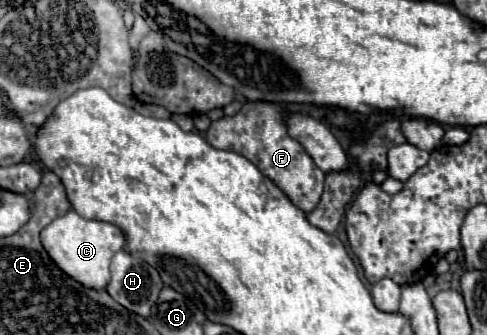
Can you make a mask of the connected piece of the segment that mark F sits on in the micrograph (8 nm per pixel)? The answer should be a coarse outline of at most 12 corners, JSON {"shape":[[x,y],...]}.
{"shape":[[244,103],[206,141],[250,159],[300,211],[318,205],[322,171],[286,133],[284,111]]}

